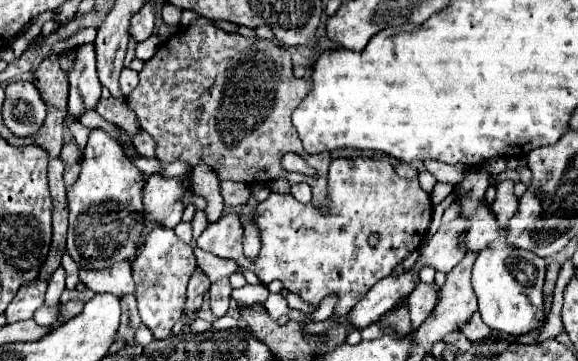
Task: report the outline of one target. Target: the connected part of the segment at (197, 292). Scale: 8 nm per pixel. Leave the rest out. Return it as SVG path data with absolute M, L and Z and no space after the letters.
M196 266L194 274L192 274L192 278L190 278L190 284L188 284L188 302L186 302L186 316L188 316L188 322L186 322L186 326L194 320L194 312L200 308L202 298L204 298L204 294L208 292L208 288L210 288L208 276Z

